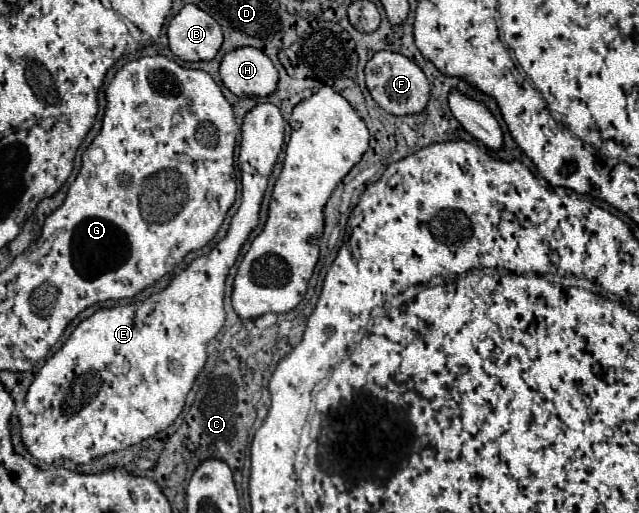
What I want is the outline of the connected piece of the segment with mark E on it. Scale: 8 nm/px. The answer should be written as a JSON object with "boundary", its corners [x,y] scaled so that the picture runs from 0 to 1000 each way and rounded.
{"boundary":[[[408,199],[393,218],[387,218],[380,234],[374,296],[380,394],[362,429],[355,460],[327,495],[305,503],[283,534],[268,546],[268,554],[255,569],[239,573],[233,585],[152,604],[146,616],[130,624],[114,643],[108,663],[95,674],[95,682],[67,710],[42,760],[39,791],[30,807],[36,869],[56,897],[53,904],[59,912],[99,908],[121,918],[121,910],[131,908],[155,889],[196,877],[233,850],[243,850],[252,838],[261,838],[283,807],[290,776],[324,706],[324,671],[349,639],[352,542],[358,534],[358,522],[368,515],[377,480],[405,437],[408,390],[421,355],[418,347],[424,343],[424,331],[446,277],[443,246],[446,234],[437,211],[424,199]]]}

